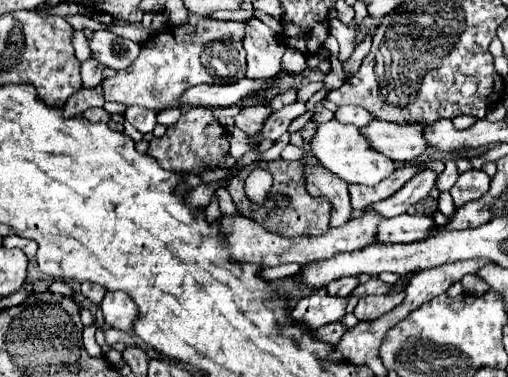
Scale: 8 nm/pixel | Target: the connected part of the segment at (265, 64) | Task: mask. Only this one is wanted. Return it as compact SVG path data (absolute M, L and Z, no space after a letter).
M247 20L243 48L247 52L247 78L271 78L279 72L285 48L261 20Z

